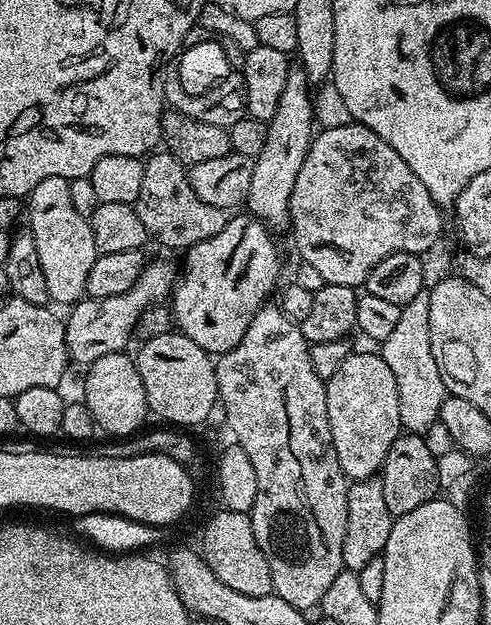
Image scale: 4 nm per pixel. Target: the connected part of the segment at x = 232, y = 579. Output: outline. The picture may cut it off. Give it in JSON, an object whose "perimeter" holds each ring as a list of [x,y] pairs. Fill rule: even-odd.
{"perimeter":[[[219,511],[209,518],[208,525],[204,528],[202,555],[206,566],[214,570],[214,575],[224,585],[231,586],[242,594],[250,594],[254,598],[273,595],[270,562],[266,562],[266,554],[262,554],[258,538],[254,538],[251,515],[247,512]]]}

